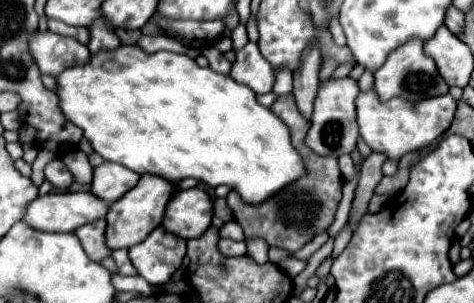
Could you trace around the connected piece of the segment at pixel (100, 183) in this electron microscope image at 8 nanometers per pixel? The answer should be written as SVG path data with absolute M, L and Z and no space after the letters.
M103 162L99 168L95 168L91 192L111 204L113 200L119 200L125 192L129 192L137 184L137 180L139 174L131 172L129 168L123 168L121 164Z

